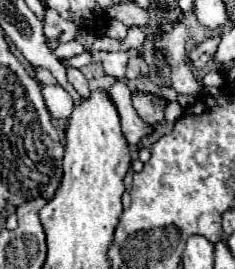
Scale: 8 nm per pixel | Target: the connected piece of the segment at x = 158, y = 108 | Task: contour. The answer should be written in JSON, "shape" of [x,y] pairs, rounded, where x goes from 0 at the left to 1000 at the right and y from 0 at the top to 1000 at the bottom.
{"shape":[[[570,338],[562,346],[562,390],[570,390],[587,435],[655,480],[698,450],[706,383],[715,375],[698,361],[672,361],[655,346],[613,346],[613,338]]]}

